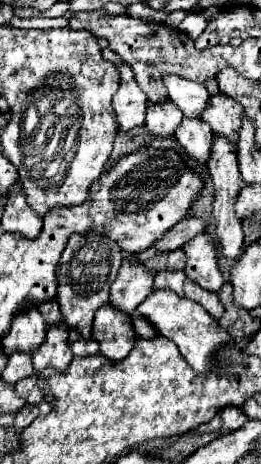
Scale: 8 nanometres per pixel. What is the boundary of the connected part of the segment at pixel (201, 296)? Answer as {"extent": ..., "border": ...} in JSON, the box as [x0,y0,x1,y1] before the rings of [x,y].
{"extent":[183,279,225,319],"border":[[[191,279],[185,281],[185,287],[183,287],[183,289],[185,289],[185,297],[189,297],[189,299],[201,303],[215,319],[221,319],[221,315],[223,315],[225,309],[223,309],[223,305],[221,305],[217,293],[211,293],[211,291],[205,291],[205,289],[197,287]]]}

